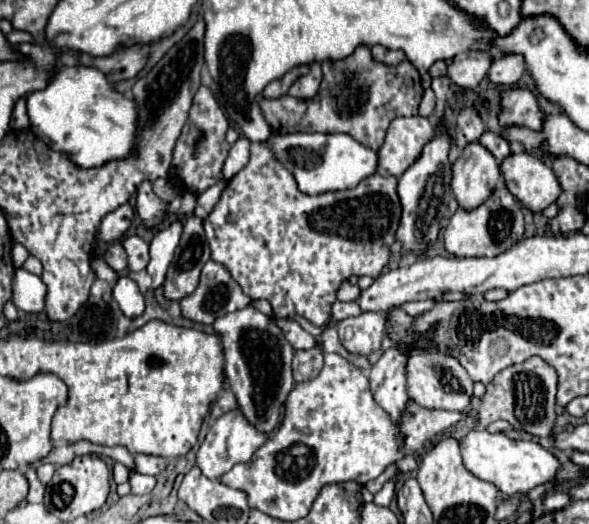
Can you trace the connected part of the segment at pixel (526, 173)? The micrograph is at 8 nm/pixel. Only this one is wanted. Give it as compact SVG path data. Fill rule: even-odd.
M513 153L501 163L507 189L533 213L541 213L561 197L561 183L543 159L529 153Z

